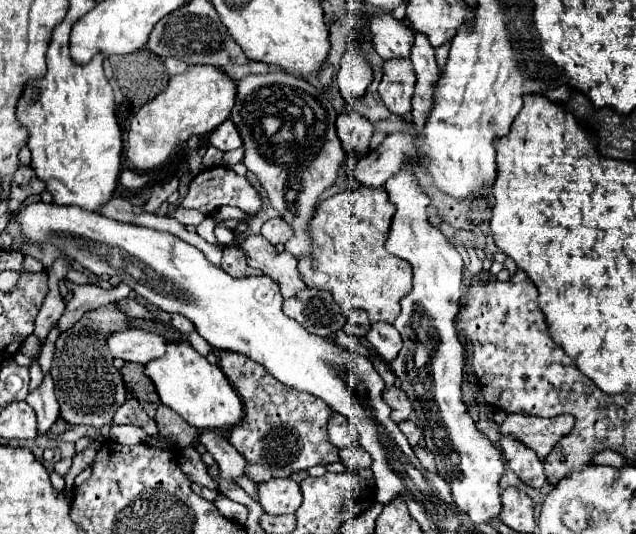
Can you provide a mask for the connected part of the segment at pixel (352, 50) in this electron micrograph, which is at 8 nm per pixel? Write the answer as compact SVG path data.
M353 45L347 47L337 81L339 81L339 89L343 93L343 99L347 103L355 103L367 91L369 83L373 81L373 71L361 49L357 49Z

